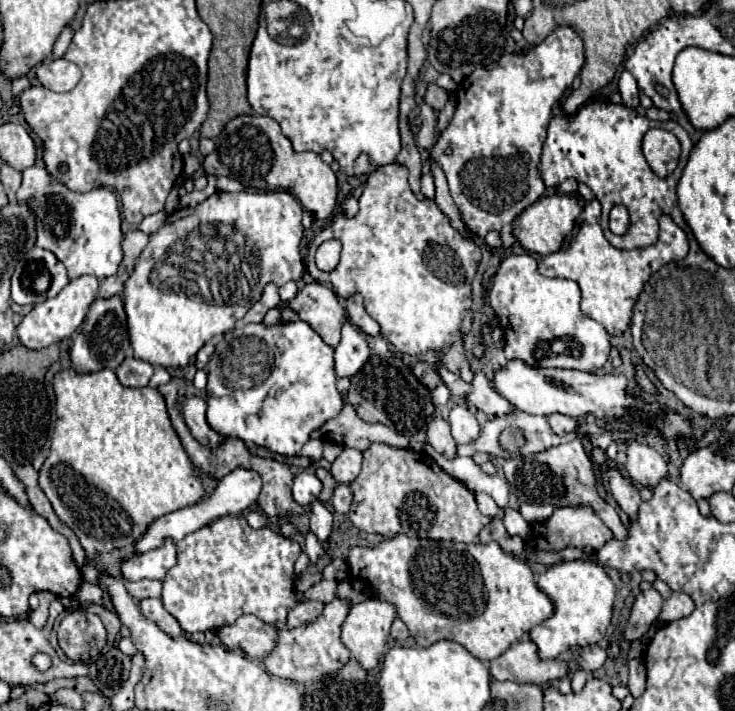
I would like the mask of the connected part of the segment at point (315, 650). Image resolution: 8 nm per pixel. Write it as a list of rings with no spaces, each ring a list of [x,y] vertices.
[[[333,600],[325,606],[321,616],[311,622],[303,624],[293,630],[279,630],[279,642],[277,648],[271,652],[271,656],[265,658],[265,666],[273,676],[287,678],[299,684],[309,684],[321,680],[321,676],[337,672],[345,666],[345,662],[351,658],[351,652],[341,642],[341,624],[349,612],[349,604],[345,600]]]

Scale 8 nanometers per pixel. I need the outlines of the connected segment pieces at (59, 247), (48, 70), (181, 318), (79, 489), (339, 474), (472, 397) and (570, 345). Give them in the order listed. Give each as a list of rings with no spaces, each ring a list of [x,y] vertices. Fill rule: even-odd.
[[[35,164],[33,168],[23,170],[17,204],[27,204],[27,208],[35,214],[37,246],[53,252],[65,264],[69,278],[79,278],[83,274],[107,278],[117,272],[123,258],[123,232],[119,202],[111,188],[101,186],[89,192],[73,192],[63,182],[53,178],[45,166]]]
[[[59,58],[53,60],[51,64],[37,66],[37,80],[53,92],[69,92],[81,80],[81,70],[77,64]]]
[[[216,191],[211,198],[207,198],[205,202],[197,204],[195,208],[181,208],[177,212],[173,212],[171,216],[167,216],[165,224],[155,232],[155,234],[149,234],[149,244],[145,246],[145,250],[141,252],[137,264],[135,264],[135,270],[133,274],[127,278],[125,282],[125,288],[123,288],[123,304],[125,304],[125,314],[127,314],[127,330],[129,330],[129,338],[131,338],[131,346],[133,346],[133,352],[135,352],[135,358],[139,360],[145,360],[153,366],[163,366],[163,368],[185,368],[197,354],[197,350],[207,342],[211,340],[213,336],[217,334],[225,334],[227,330],[231,330],[235,326],[237,320],[241,320],[253,304],[259,302],[261,294],[263,294],[263,288],[273,282],[277,286],[283,286],[285,282],[289,280],[299,280],[303,276],[303,260],[301,260],[301,254],[299,254],[299,242],[301,242],[301,236],[303,236],[303,228],[301,228],[301,204],[297,198],[293,198],[291,194],[281,194],[281,192],[273,191],[239,191],[237,194],[229,194],[229,192]],[[203,250],[207,250],[209,254],[215,256],[215,260],[211,260],[211,264],[203,264]]]
[[[63,370],[59,372],[55,378],[53,378],[53,388],[55,388],[55,394],[57,394],[57,424],[55,424],[55,432],[53,432],[53,438],[51,438],[51,454],[47,456],[47,460],[43,462],[43,468],[39,470],[39,486],[41,490],[45,492],[45,496],[49,498],[53,510],[57,512],[57,516],[79,536],[81,540],[81,546],[85,550],[85,564],[83,564],[83,580],[89,582],[89,584],[97,584],[97,578],[99,578],[99,570],[91,564],[91,558],[93,556],[99,556],[101,552],[113,552],[113,550],[131,550],[133,544],[145,534],[147,526],[155,520],[155,518],[161,518],[169,512],[175,512],[175,510],[181,510],[185,506],[193,506],[197,504],[203,496],[205,496],[205,486],[201,482],[201,478],[197,476],[197,470],[191,462],[191,458],[187,456],[175,428],[171,426],[171,420],[169,420],[169,414],[167,414],[167,408],[165,408],[165,400],[163,396],[157,392],[157,388],[151,388],[151,386],[145,386],[145,388],[125,388],[119,384],[117,376],[113,370],[101,370],[101,372],[93,372],[93,374],[77,374],[73,370]]]
[[[343,448],[343,452],[337,456],[337,460],[331,464],[331,474],[337,482],[345,482],[351,484],[359,470],[361,470],[361,450],[357,448]]]
[[[485,372],[475,374],[475,378],[471,382],[471,392],[467,392],[463,398],[469,406],[475,406],[477,410],[485,412],[489,418],[515,410],[509,400],[505,400],[499,392],[495,392],[495,388],[491,386]]]
[[[531,254],[509,256],[501,262],[489,302],[499,318],[505,336],[507,360],[521,360],[531,368],[571,368],[581,372],[599,370],[609,358],[609,334],[601,324],[579,310],[581,290],[571,280],[545,278],[537,270],[537,260]],[[555,342],[563,342],[563,350],[555,352]]]

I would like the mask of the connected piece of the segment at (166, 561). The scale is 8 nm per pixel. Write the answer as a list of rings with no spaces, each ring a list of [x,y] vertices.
[[[169,540],[169,544],[155,548],[153,552],[145,552],[141,556],[131,556],[123,562],[121,574],[125,580],[163,580],[165,574],[177,564],[175,558],[175,544]]]

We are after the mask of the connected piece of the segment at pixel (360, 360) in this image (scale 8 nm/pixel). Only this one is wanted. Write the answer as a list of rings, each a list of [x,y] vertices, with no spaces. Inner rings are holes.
[[[345,324],[341,342],[335,348],[335,372],[339,378],[355,376],[371,358],[371,348],[355,324]]]

